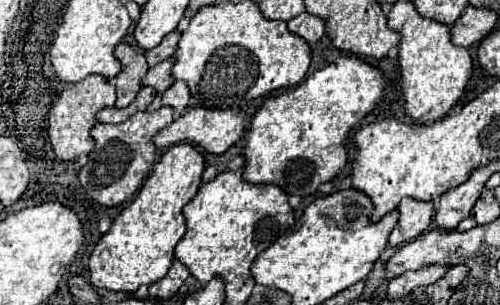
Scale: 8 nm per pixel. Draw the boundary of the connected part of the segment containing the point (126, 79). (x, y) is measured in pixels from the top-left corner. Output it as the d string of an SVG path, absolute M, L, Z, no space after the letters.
M120 43L116 47L116 57L122 61L122 71L116 75L116 107L126 107L134 101L138 89L142 87L142 77L148 71L148 63L144 53L136 53L128 43Z

